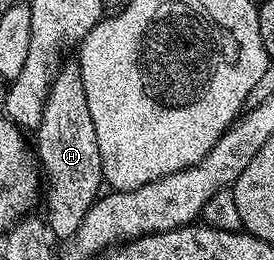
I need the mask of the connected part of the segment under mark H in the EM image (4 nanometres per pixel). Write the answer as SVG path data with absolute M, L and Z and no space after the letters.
M64 60L55 73L45 99L41 123L33 133L33 149L45 178L45 189L47 185L45 220L50 236L66 239L81 227L89 207L99 200L105 185L101 151L97 147L97 127L93 127L93 115L89 115L78 60Z

